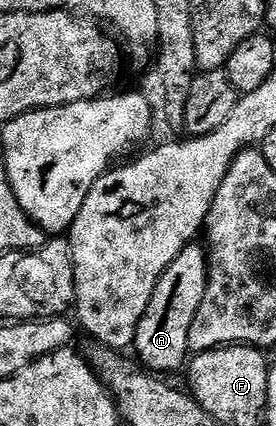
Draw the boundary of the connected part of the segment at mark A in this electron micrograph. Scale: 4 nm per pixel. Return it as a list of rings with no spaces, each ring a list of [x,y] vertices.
[[[197,242],[187,245],[179,258],[167,266],[163,278],[159,278],[159,286],[155,286],[155,294],[151,294],[151,306],[147,306],[147,314],[143,314],[137,327],[136,359],[150,373],[169,374],[165,372],[175,371],[181,363],[182,367],[190,355],[191,322],[195,322],[195,314],[199,314],[209,281],[209,257],[206,249],[199,245]]]

